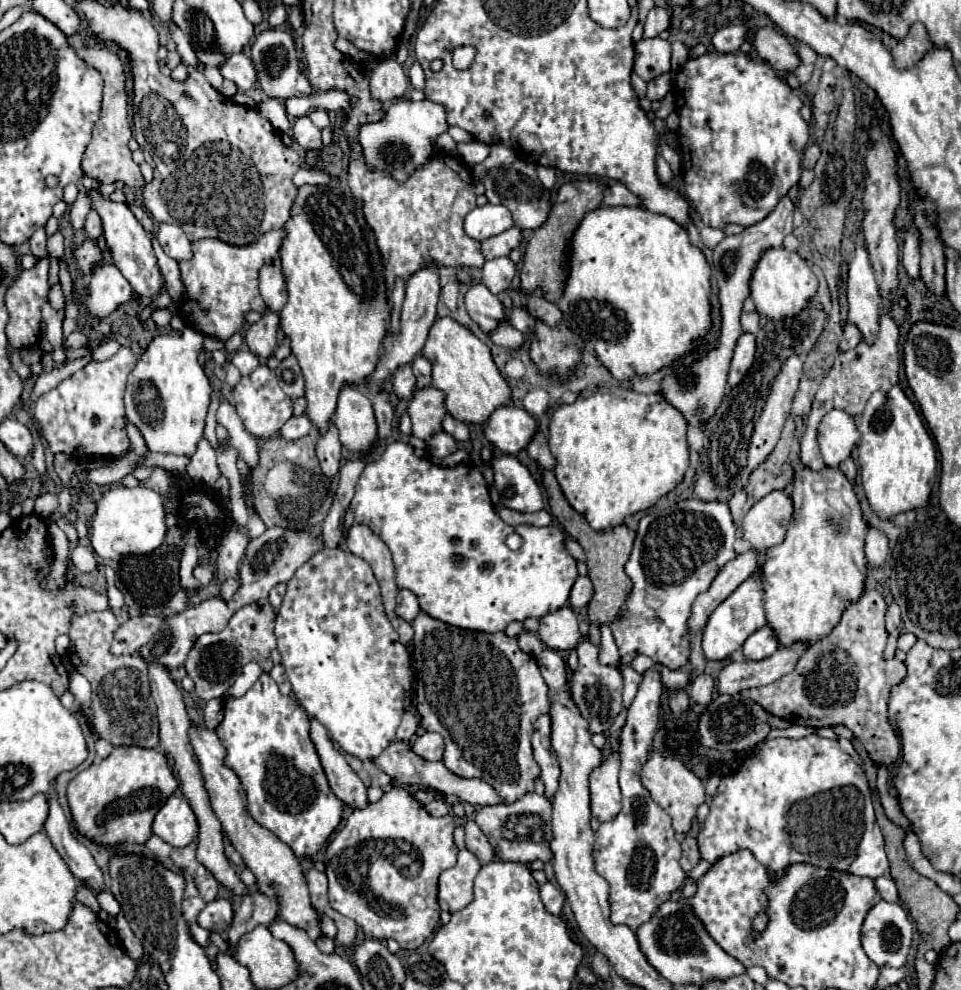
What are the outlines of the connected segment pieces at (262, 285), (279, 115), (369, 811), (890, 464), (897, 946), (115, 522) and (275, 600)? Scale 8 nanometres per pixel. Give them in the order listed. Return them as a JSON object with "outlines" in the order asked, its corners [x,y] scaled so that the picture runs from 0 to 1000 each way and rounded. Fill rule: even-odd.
{"outlines":[[[[288,264],[276,266],[270,274],[270,294],[274,304],[280,312],[292,314],[292,310],[299,304],[299,292],[297,292],[297,280],[292,276],[292,270]]],[[[276,100],[267,106],[270,114],[274,118],[278,118],[286,130],[290,130],[292,134],[299,134],[303,130],[303,124],[299,120],[299,114],[297,114],[297,104],[294,102],[288,102],[288,100]]],[[[411,793],[403,799],[392,811],[384,811],[382,817],[369,817],[359,835],[349,841],[338,858],[338,874],[340,874],[340,888],[342,888],[342,912],[355,924],[367,928],[382,946],[401,951],[411,948],[417,959],[432,961],[438,957],[455,938],[457,934],[457,912],[455,912],[455,892],[457,884],[463,878],[469,878],[476,870],[478,858],[471,852],[473,839],[473,825],[451,825],[442,819],[442,815],[430,805],[430,801],[421,795]],[[430,906],[438,908],[434,916]]],[[[931,389],[925,395],[911,395],[906,399],[906,403],[902,405],[902,411],[900,411],[892,431],[896,435],[896,445],[892,447],[896,484],[898,484],[898,494],[900,494],[900,500],[904,504],[904,510],[908,512],[908,516],[919,524],[927,524],[933,518],[942,518],[942,516],[963,510],[969,500],[969,490],[975,484],[975,456],[973,456],[973,449],[952,413],[952,409],[944,403],[940,393],[935,389]]],[[[915,910],[911,912],[900,930],[898,930],[898,938],[896,938],[896,953],[898,959],[902,963],[902,967],[913,975],[913,977],[940,977],[944,973],[944,965],[948,959],[948,951],[950,951],[950,940],[952,940],[952,932],[946,930],[944,920],[935,914],[935,912],[923,912],[923,910]]],[[[116,492],[101,506],[101,518],[95,528],[95,548],[103,563],[118,565],[122,561],[153,561],[172,546],[174,514],[170,502],[153,492]]],[[[297,589],[288,591],[286,595],[282,595],[282,599],[280,599],[280,609],[284,611],[286,617],[290,617],[292,609],[294,609],[294,603],[297,603],[297,597],[299,597],[299,591],[297,591]]]]}

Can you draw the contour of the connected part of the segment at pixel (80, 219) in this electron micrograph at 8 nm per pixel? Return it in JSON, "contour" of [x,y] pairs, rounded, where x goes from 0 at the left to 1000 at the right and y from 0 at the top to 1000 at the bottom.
{"contour":[[[84,187],[82,197],[80,197],[80,201],[78,201],[78,205],[74,207],[74,213],[72,213],[74,227],[78,231],[86,231],[86,225],[88,225],[88,219],[91,219],[93,213],[95,213],[95,201],[91,197],[91,191]]]}

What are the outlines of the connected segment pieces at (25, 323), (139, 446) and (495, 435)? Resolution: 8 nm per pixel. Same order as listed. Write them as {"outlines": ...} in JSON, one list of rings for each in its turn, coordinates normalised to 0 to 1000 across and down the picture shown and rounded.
{"outlines":[[[[43,262],[34,272],[24,274],[20,278],[20,282],[7,292],[5,298],[5,308],[9,314],[9,326],[7,326],[7,340],[9,340],[9,348],[14,353],[22,353],[22,351],[32,351],[39,348],[41,344],[41,324],[43,324],[43,306],[49,300],[51,288],[49,288],[49,272],[51,272],[51,264]]],[[[132,427],[132,437],[136,439],[136,456],[132,462],[128,464],[122,464],[118,468],[111,468],[107,472],[101,472],[101,474],[95,474],[91,478],[91,484],[93,488],[101,488],[101,490],[120,490],[120,488],[126,488],[128,482],[136,480],[147,468],[149,464],[153,462],[153,452],[151,452],[151,445],[147,441],[147,437],[136,429]]],[[[519,411],[511,425],[505,427],[505,441],[523,458],[538,460],[548,454],[553,443],[559,439],[559,425],[553,417],[540,411]]]]}

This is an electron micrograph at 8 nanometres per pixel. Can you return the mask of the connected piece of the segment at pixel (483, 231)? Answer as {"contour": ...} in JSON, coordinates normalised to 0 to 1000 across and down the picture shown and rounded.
{"contour":[[[503,207],[494,209],[484,219],[484,235],[496,243],[505,243],[534,229],[532,213],[525,207]]]}

